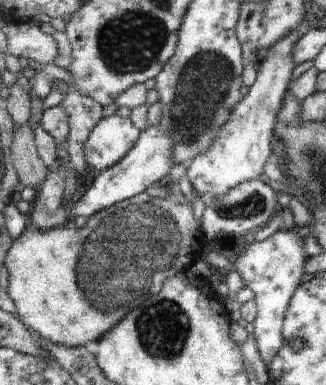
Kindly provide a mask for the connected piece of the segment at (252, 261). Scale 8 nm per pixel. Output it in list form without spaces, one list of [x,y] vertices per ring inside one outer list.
[[[296,226],[288,231],[282,229],[263,241],[247,244],[246,249],[233,260],[243,288],[250,288],[255,294],[257,316],[253,321],[253,336],[257,350],[267,366],[282,347],[282,324],[291,297],[301,284],[300,278],[305,273],[304,262],[309,256],[303,250],[306,235],[304,232],[305,230],[300,230]]]

